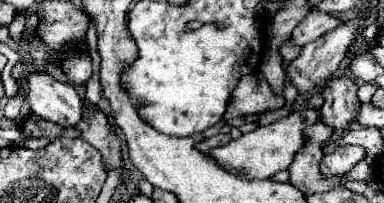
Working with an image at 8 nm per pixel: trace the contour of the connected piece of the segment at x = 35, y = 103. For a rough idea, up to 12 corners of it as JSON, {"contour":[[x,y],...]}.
{"contour":[[48,73],[30,75],[38,117],[60,127],[82,119],[78,91]]}

